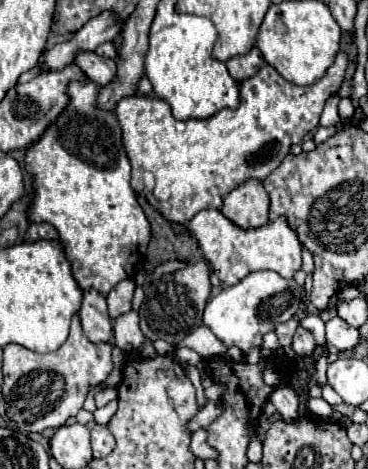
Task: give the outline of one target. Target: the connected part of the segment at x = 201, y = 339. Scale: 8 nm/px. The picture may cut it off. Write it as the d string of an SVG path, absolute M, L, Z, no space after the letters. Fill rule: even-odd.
M205 324L199 326L193 334L189 334L183 342L180 342L179 348L182 347L193 348L203 360L227 354L225 344L221 344L221 340L217 340L217 336L213 336L213 332L209 332L209 328L205 328Z

